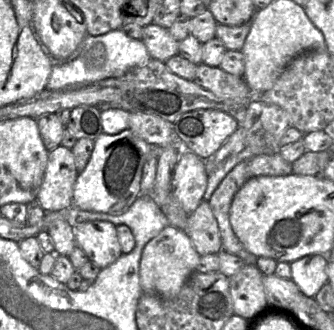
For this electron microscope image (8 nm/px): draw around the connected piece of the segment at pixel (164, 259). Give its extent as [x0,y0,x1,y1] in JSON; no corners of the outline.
[139,224,200,298]

